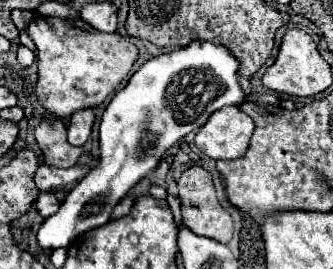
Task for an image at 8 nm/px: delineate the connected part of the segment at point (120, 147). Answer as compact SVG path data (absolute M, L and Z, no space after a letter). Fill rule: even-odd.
M193 40L191 44L187 44L183 48L177 48L177 50L165 52L157 58L147 60L129 78L127 86L121 88L113 96L113 100L109 102L109 106L103 112L101 126L99 126L99 148L101 148L99 166L93 168L89 172L89 176L85 176L81 180L81 184L77 184L67 194L65 202L59 206L59 210L53 216L43 220L43 224L37 232L37 244L47 252L57 250L57 248L67 248L71 244L71 240L75 240L77 236L109 222L113 206L129 192L129 188L133 188L147 172L151 172L155 168L161 154L171 144L179 142L193 130L199 130L215 110L229 106L229 104L239 106L245 102L247 94L243 92L243 88L237 80L237 70L239 70L239 60L225 46L213 44L207 40L205 42ZM191 70L203 72L203 78L207 76L207 84L211 86L211 92L215 96L211 98L211 104L207 104L205 108L191 106L191 112L193 112L191 120L181 122L181 120L175 120L175 112L171 110L171 106L165 100L165 90L183 72L191 72Z

